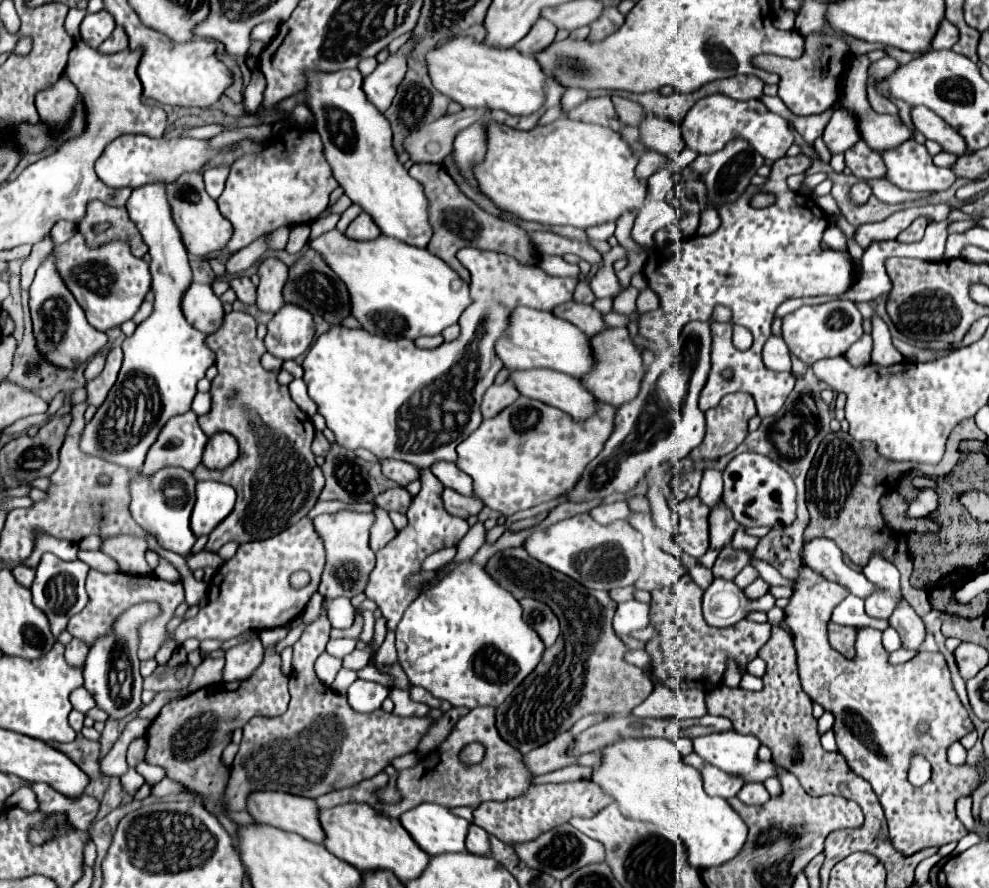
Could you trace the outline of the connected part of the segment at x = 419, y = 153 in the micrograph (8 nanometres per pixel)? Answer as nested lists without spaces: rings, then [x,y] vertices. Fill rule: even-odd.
[[[463,108],[457,114],[443,116],[433,124],[427,124],[427,128],[415,130],[405,142],[405,150],[411,154],[413,162],[441,164],[443,158],[451,152],[455,136],[469,124],[487,118],[487,114],[487,108]]]

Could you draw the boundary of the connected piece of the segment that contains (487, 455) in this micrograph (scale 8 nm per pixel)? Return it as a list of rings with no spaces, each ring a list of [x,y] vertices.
[[[519,396],[515,404],[507,406],[499,416],[491,420],[483,420],[481,426],[457,446],[457,468],[463,470],[473,478],[473,492],[477,498],[485,502],[491,510],[501,512],[503,516],[513,516],[519,510],[533,508],[537,504],[549,502],[553,498],[559,498],[573,490],[573,486],[579,482],[585,466],[603,450],[605,442],[609,440],[613,432],[613,420],[615,420],[617,408],[605,402],[599,402],[597,412],[591,414],[587,420],[571,420],[567,412],[547,406],[539,400],[531,400],[527,396]]]

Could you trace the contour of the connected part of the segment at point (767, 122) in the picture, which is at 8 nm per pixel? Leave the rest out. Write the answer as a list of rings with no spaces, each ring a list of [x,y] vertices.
[[[713,94],[703,100],[699,100],[685,116],[683,124],[683,138],[687,148],[699,152],[699,154],[713,154],[721,150],[729,140],[741,136],[747,138],[747,142],[765,158],[765,160],[779,160],[787,154],[789,146],[793,144],[793,132],[785,118],[779,114],[769,112],[759,100],[733,100],[723,94]]]

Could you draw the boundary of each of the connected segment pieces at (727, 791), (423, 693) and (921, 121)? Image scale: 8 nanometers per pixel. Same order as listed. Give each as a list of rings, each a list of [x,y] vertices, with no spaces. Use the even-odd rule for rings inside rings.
[[[695,752],[685,756],[685,762],[699,768],[699,772],[703,774],[703,782],[705,782],[705,792],[711,794],[711,796],[719,796],[719,798],[733,798],[737,796],[737,792],[743,788],[745,780],[741,776],[733,776],[733,774],[727,774],[723,770],[719,770],[717,766],[701,760]]]
[[[413,686],[411,688],[411,700],[413,702],[423,702],[423,704],[427,704],[429,708],[441,708],[441,700],[435,700],[425,688],[419,688],[419,686]]]
[[[923,106],[911,108],[911,120],[917,132],[921,132],[927,140],[939,142],[947,152],[953,152],[957,156],[963,156],[963,140],[951,132],[951,126],[945,120],[939,120],[935,112]]]

